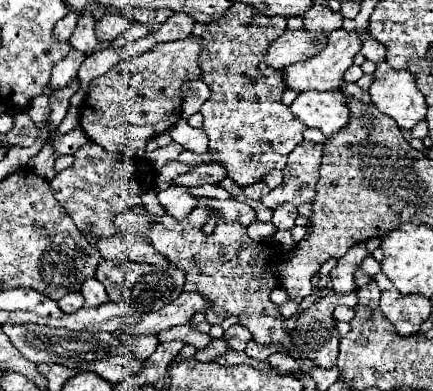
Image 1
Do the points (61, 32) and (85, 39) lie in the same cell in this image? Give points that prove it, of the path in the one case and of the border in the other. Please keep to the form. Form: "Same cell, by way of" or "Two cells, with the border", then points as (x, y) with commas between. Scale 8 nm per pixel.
Two cells, with the border (69, 42), (69, 39), (71, 38), (73, 31), (75, 31), (75, 27), (77, 26), (79, 12)

